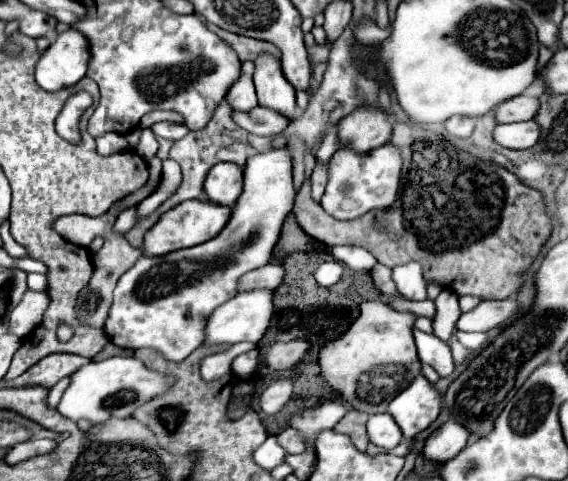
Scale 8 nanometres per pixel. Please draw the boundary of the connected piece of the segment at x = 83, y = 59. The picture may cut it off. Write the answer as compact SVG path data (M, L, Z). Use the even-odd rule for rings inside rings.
M68 28L42 52L36 64L36 82L44 90L54 92L74 86L84 78L88 60L90 50L86 38L74 28Z

